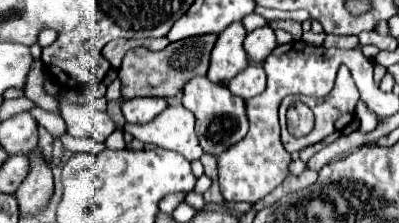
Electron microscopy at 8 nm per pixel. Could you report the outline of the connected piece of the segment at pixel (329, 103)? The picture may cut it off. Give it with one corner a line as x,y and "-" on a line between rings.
340,66
340,70
338,70
338,78
336,78
336,84
334,84
332,92
330,92
328,96
324,96
322,100
318,100
318,98
306,98
306,96
296,96
296,100
304,102
304,104
314,112
314,116
316,116
316,126
314,126
314,130
312,130
308,136
304,136
304,138
294,138
294,136
290,136
286,123
286,113
290,106
290,98
289,96
284,98
279,107
281,140
282,144
284,144
284,148
286,148
288,152
300,152
300,150
304,150
306,146
312,146
312,144
324,140
328,134
332,134
332,132
340,132
344,126
348,126
348,124
354,120
354,108
356,108
358,98
360,98
358,88
356,88
356,84
354,84
354,80
352,80
352,76
350,76
350,70
348,70
346,66

